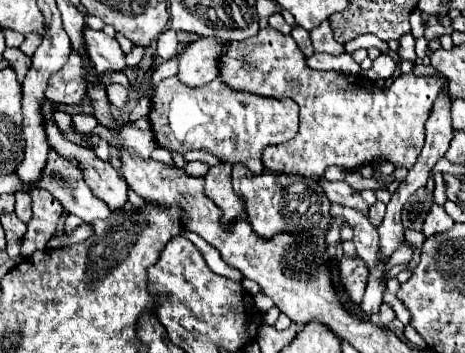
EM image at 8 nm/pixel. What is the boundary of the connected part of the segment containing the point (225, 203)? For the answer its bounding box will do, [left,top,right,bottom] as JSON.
[205,164,245,226]

